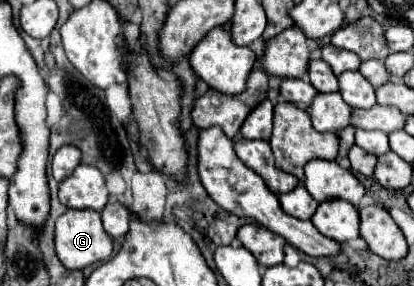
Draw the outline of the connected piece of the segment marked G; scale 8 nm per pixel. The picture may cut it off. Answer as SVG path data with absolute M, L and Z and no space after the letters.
M67 210L55 226L55 250L59 260L69 270L83 270L85 266L101 260L109 260L113 252L113 240L101 226L101 216L97 210Z

